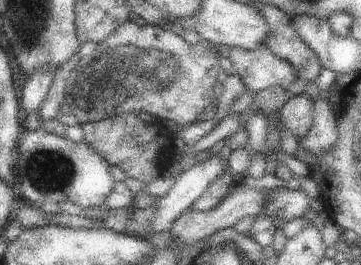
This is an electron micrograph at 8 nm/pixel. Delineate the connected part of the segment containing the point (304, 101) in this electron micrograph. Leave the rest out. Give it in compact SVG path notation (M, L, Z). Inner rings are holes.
M294 93L287 103L280 109L284 126L298 139L306 137L315 122L315 99L308 93Z

